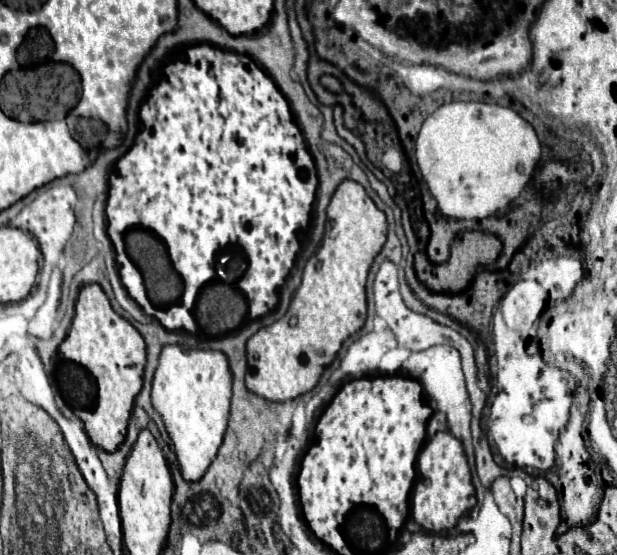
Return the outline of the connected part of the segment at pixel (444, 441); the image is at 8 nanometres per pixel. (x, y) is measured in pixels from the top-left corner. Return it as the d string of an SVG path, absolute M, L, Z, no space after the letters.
M436 432L434 438L422 448L416 460L416 482L410 498L412 518L428 532L444 534L456 526L460 516L468 514L476 506L474 486L470 468L464 456L464 448L460 440L456 440L450 432Z

